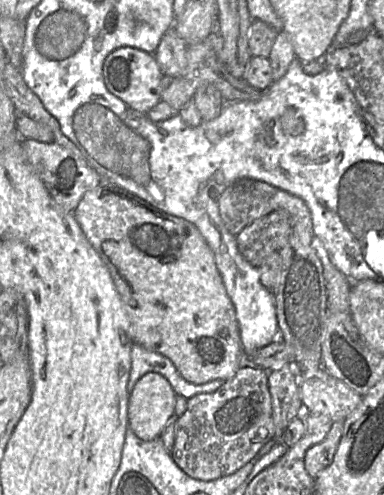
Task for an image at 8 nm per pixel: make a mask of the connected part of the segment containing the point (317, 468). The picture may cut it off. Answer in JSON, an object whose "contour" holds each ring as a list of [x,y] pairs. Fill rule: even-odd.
{"contour":[[[334,421],[325,439],[307,450],[304,466],[313,479],[333,462],[340,443],[342,429],[343,422]]]}

